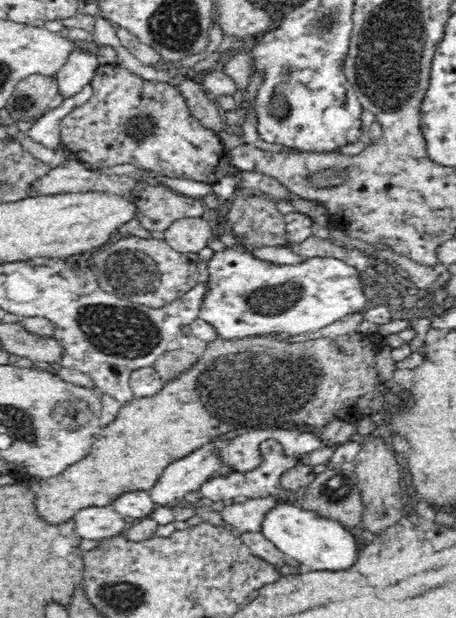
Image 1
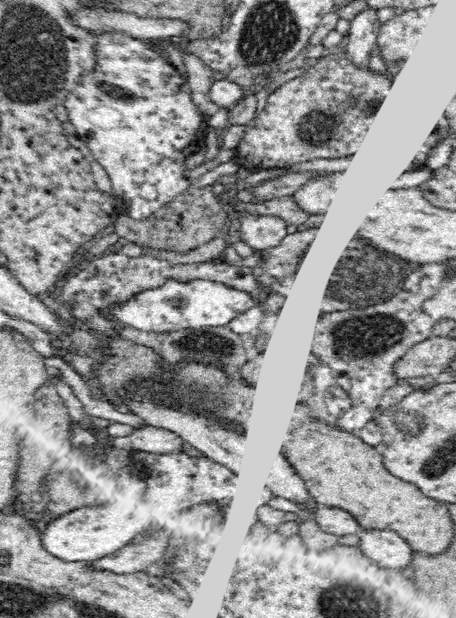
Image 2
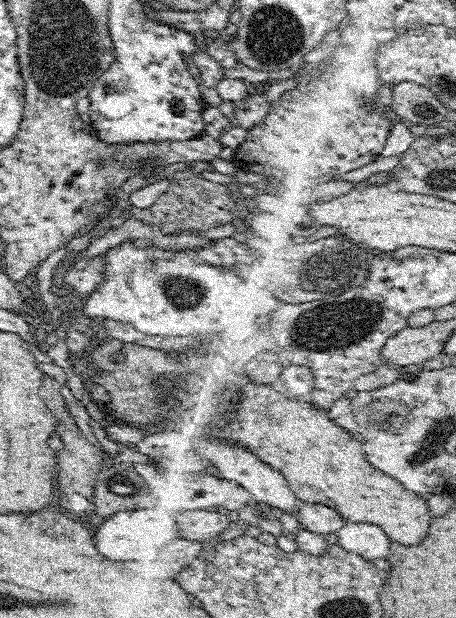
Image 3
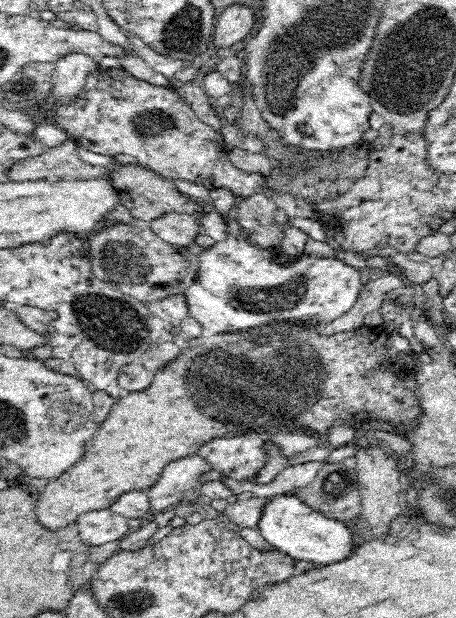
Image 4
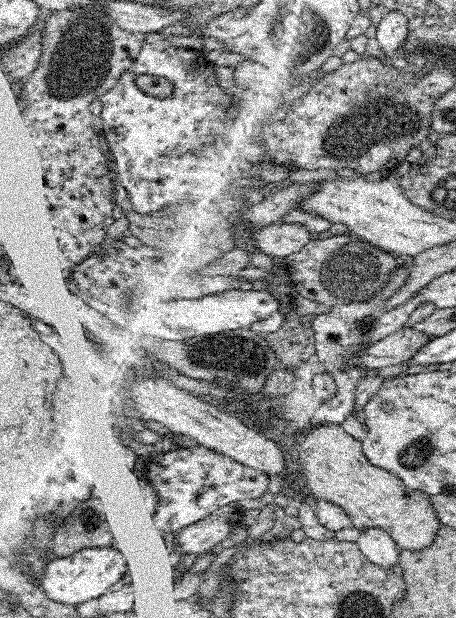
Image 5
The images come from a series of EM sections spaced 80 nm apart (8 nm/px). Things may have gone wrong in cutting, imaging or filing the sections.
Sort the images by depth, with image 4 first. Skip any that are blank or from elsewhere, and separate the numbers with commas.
4, 1, 3, 2, 5

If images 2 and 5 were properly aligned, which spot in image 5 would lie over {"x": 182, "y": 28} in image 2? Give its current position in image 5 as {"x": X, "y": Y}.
{"x": 210, "y": 9}

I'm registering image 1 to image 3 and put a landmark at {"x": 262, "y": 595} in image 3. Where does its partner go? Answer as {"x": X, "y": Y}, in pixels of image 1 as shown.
{"x": 194, "y": 581}

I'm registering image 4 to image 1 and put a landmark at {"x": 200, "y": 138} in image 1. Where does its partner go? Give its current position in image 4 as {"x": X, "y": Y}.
{"x": 204, "y": 142}

